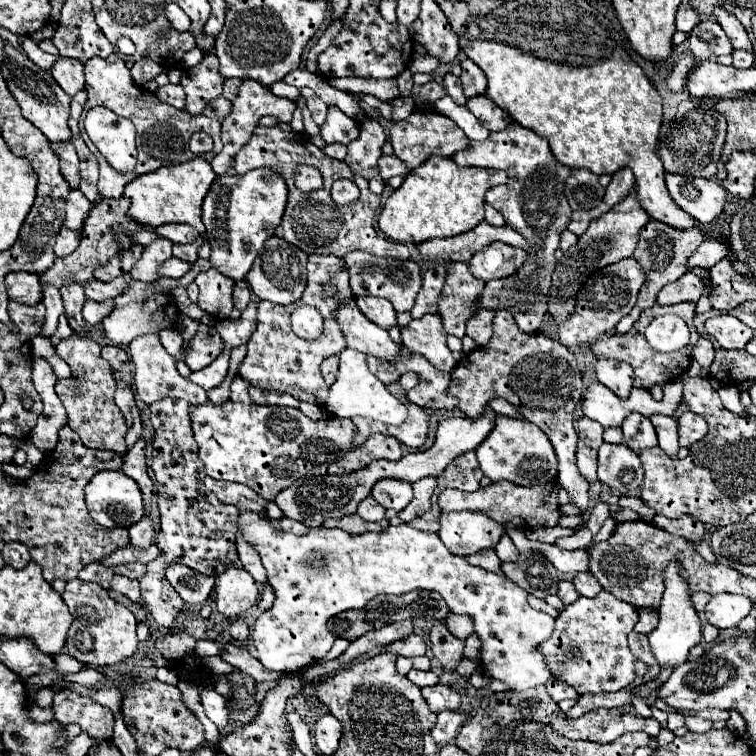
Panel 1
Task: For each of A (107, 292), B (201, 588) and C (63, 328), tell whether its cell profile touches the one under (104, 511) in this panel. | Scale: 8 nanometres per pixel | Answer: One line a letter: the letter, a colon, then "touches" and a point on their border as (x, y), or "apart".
A: apart
B: apart
C: apart

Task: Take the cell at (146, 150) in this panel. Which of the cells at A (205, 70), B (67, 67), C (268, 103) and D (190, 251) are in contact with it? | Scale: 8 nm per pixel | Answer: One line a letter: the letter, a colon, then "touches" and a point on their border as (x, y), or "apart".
A: touches (203, 108)
B: touches (84, 76)
C: touches (220, 131)
D: apart

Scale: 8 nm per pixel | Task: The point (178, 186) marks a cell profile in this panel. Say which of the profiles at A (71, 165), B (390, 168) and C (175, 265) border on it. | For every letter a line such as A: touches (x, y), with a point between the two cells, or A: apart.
A: apart
B: apart
C: apart

